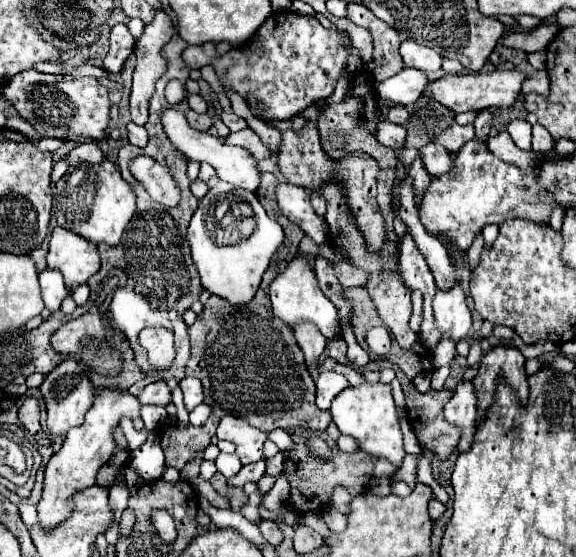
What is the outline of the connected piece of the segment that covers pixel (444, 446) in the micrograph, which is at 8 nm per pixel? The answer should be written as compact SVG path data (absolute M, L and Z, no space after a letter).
M403 377L403 393L405 407L409 409L407 417L421 447L431 449L439 459L447 459L459 441L459 429L443 419L443 405L451 399L449 391L429 389L427 393L419 393L413 381Z

